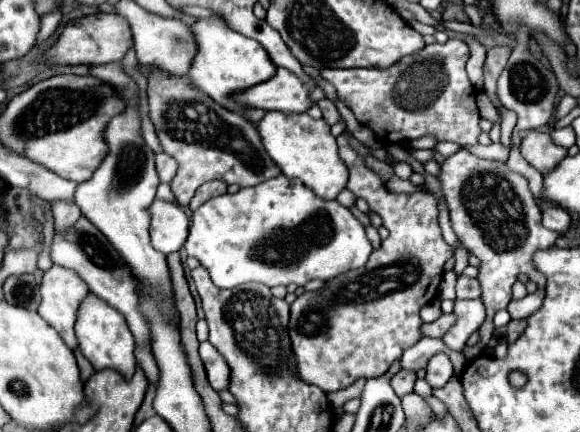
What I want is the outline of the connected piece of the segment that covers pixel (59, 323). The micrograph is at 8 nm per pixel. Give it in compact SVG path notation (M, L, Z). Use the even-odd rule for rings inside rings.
M52 265L50 271L44 273L40 285L42 303L38 313L60 333L62 341L74 351L78 347L74 323L78 319L78 307L88 297L86 283L64 267Z

